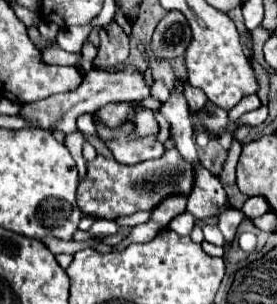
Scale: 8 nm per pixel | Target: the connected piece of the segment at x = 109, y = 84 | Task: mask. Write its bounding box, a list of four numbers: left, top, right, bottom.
[21,66,149,134]

